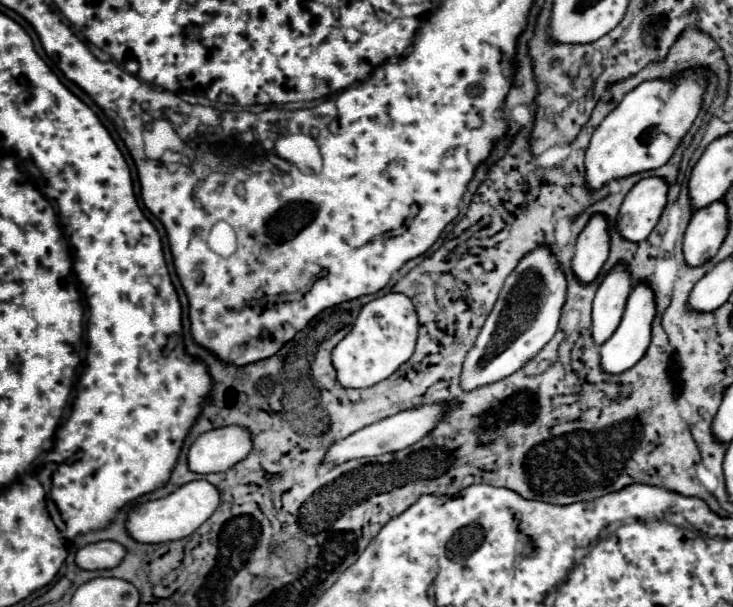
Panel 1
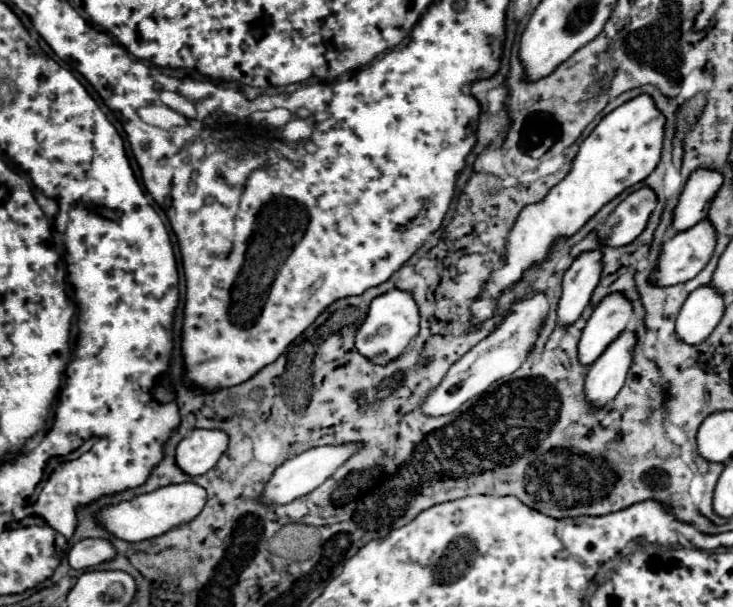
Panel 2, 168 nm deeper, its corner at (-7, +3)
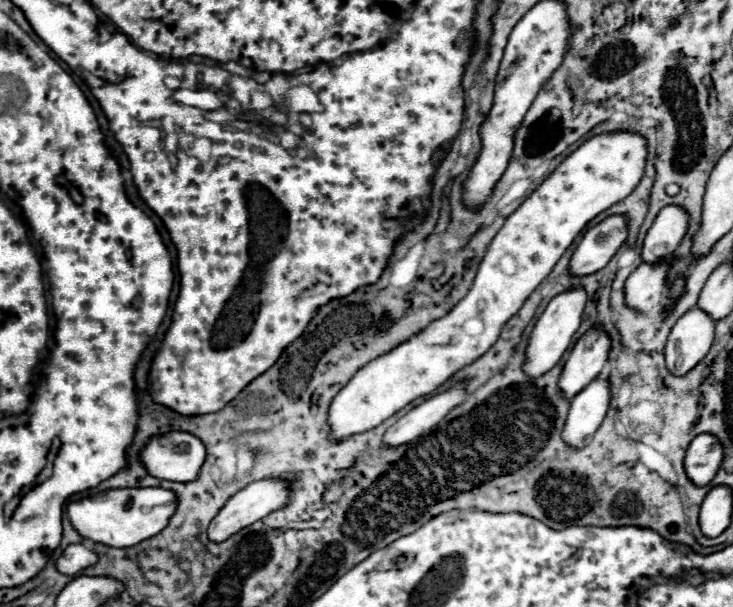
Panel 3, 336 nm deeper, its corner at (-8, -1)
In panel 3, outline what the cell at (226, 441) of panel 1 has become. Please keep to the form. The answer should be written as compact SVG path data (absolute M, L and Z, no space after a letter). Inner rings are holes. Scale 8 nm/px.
M168 432L146 444L142 462L156 478L192 482L206 462L206 446L190 432Z

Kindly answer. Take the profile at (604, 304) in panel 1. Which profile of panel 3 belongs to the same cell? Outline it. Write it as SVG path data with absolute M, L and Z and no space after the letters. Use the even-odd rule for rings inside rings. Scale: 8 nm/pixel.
M594 326L580 336L564 364L564 372L558 382L564 396L574 398L604 370L610 348L610 336L602 326Z

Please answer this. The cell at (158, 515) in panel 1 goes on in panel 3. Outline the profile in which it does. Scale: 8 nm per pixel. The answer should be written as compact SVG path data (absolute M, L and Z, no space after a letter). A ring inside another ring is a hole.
M118 488L96 496L70 502L68 516L72 526L88 540L112 548L128 548L160 534L178 508L178 496L166 488Z

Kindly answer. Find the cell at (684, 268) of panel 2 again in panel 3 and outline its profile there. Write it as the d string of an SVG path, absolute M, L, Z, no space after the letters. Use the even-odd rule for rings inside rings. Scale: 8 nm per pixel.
M672 260L640 264L626 280L626 304L640 312L656 312L664 300Z

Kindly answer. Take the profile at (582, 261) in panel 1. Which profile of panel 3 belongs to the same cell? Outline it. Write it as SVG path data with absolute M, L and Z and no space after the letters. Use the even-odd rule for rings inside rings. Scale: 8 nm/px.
M570 288L570 290L558 294L550 300L550 304L546 306L544 314L538 318L538 322L532 330L530 344L528 344L528 350L526 350L524 372L528 372L530 376L542 376L544 372L548 372L562 358L562 354L570 346L572 336L576 334L576 330L580 326L586 302L588 302L588 294L586 294L584 288Z

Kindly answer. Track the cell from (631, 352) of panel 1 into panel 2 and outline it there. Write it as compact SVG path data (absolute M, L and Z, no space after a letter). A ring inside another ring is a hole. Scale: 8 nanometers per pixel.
M623 332L597 360L589 366L585 378L585 400L593 408L609 404L625 384L625 376L631 368L631 352L635 346L635 334Z

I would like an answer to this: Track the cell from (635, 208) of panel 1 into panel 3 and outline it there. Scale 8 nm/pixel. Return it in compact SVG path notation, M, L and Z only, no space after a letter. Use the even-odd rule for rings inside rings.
M614 214L590 228L582 242L578 244L572 260L570 270L574 274L592 274L604 268L610 258L618 252L618 248L628 238L628 218L624 214Z

